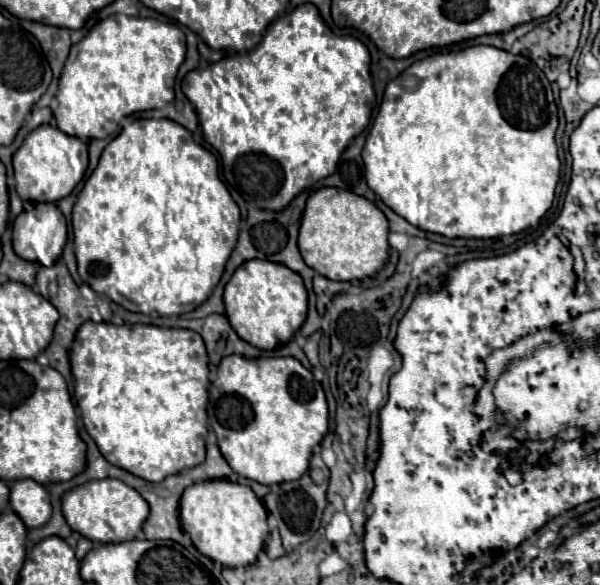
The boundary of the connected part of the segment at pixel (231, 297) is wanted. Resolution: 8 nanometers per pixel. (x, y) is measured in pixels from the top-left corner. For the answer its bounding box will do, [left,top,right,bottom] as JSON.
[224,258,308,350]

